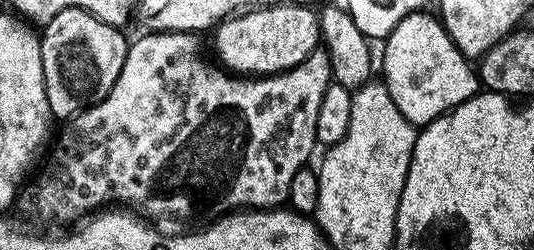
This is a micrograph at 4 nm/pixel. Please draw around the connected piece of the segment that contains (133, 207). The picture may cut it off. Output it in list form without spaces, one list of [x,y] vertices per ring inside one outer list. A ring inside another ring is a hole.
[[[147,32],[140,40],[132,39],[127,45],[125,62],[121,66],[121,74],[117,74],[117,82],[109,90],[104,100],[98,100],[90,108],[83,109],[76,116],[70,117],[67,124],[59,132],[59,141],[47,160],[47,165],[39,172],[35,181],[32,179],[20,191],[17,197],[17,208],[20,208],[31,220],[40,220],[43,224],[74,225],[88,214],[102,209],[104,206],[122,206],[143,218],[151,216],[188,216],[191,220],[210,222],[226,216],[229,212],[240,210],[262,210],[278,208],[287,204],[289,182],[293,182],[293,174],[297,170],[308,167],[311,151],[317,148],[317,114],[321,110],[321,101],[325,98],[325,90],[333,83],[331,63],[326,51],[316,50],[297,66],[287,72],[278,72],[276,76],[262,78],[244,78],[232,74],[222,67],[210,64],[199,57],[200,37],[194,32]]]

